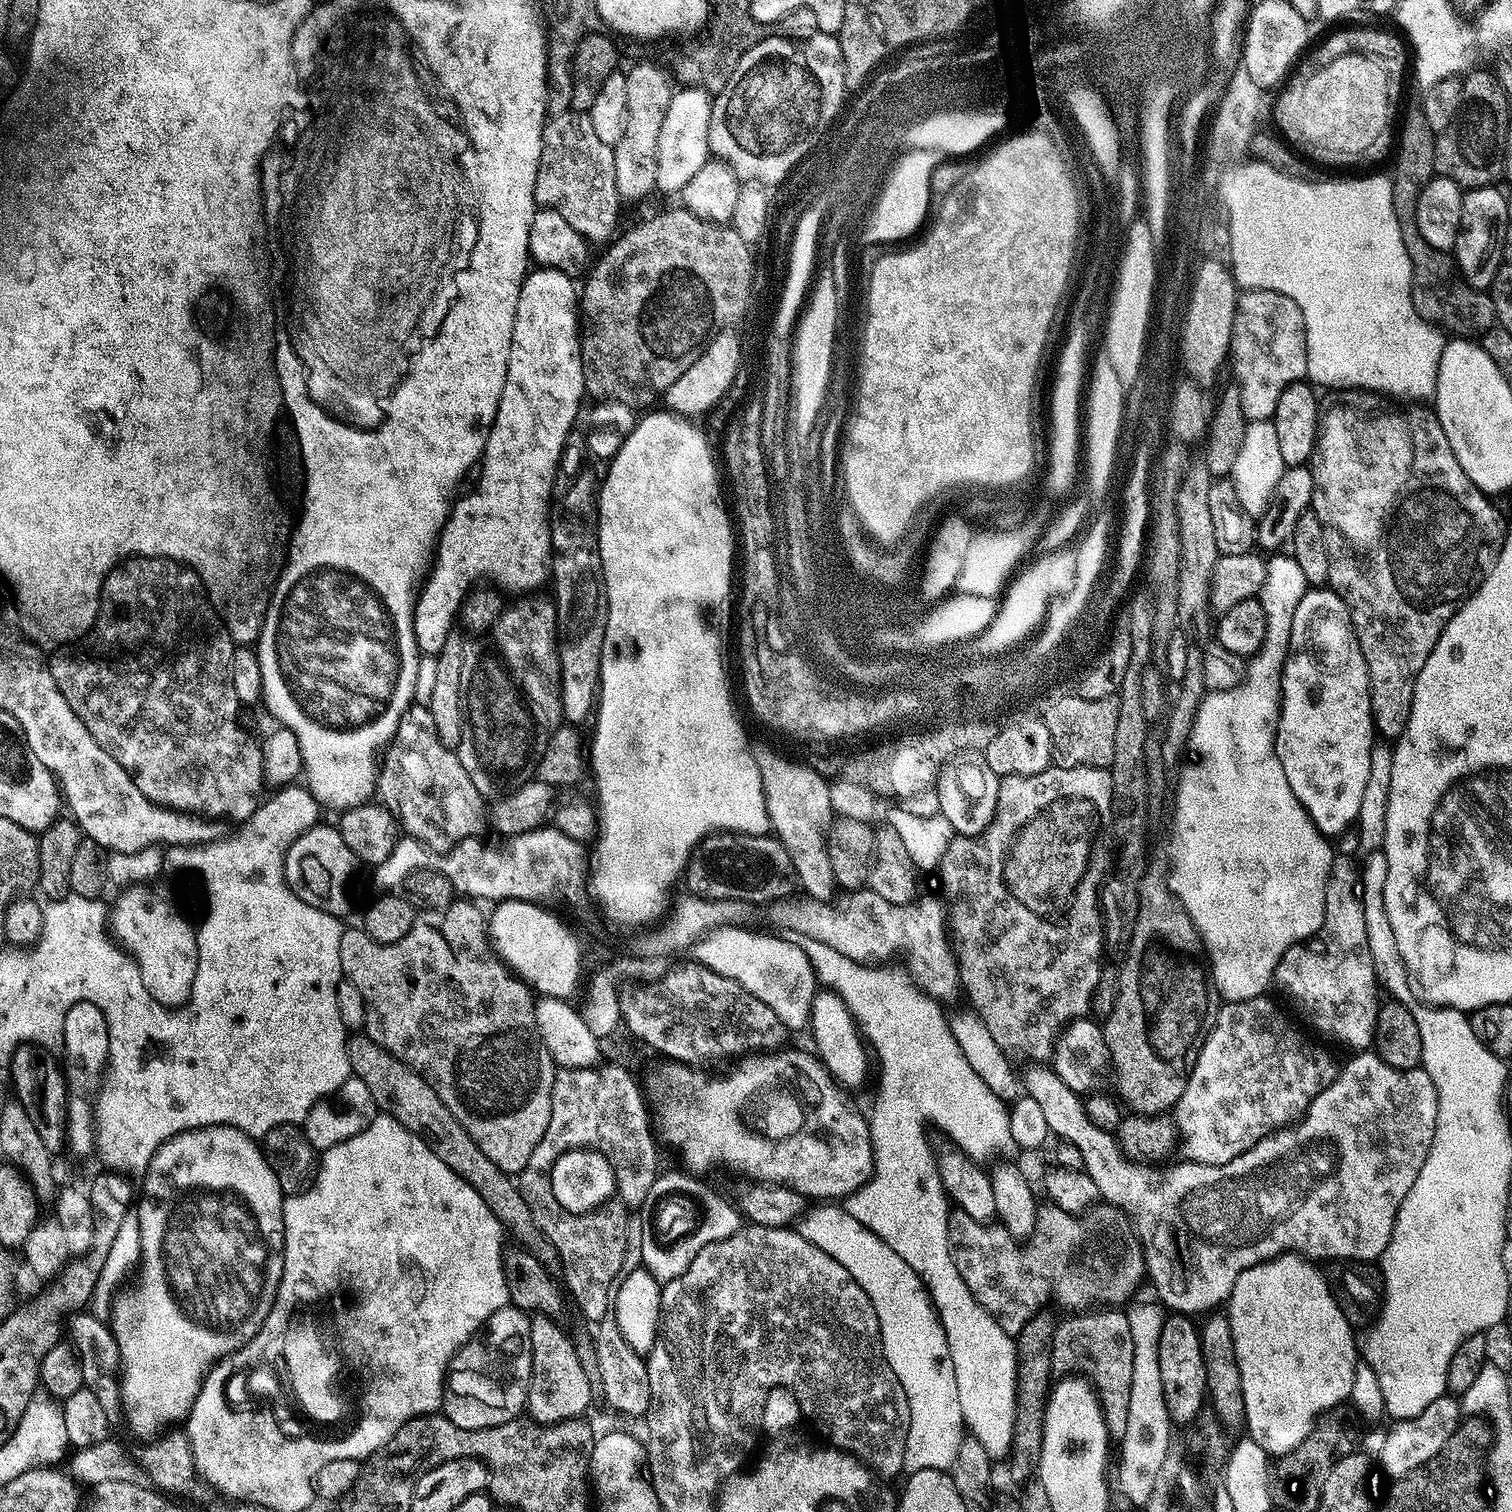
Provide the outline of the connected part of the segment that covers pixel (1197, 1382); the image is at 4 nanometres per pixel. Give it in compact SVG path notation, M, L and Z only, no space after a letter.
M1168 1314L1164 1317L1162 1338L1158 1338L1158 1370L1162 1370L1162 1390L1168 1413L1173 1422L1186 1426L1205 1405L1206 1366L1202 1362L1200 1330L1197 1321L1188 1314Z

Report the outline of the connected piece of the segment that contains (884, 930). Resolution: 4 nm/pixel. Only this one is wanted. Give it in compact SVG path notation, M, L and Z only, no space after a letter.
M868 888L848 892L846 898L848 901L841 908L811 898L778 900L767 912L777 929L789 928L798 934L818 938L818 942L834 946L838 954L857 960L859 964L884 966L895 956L901 956L912 983L937 1002L961 995L960 962L950 939L950 916L943 899L940 901L928 896L924 901L895 904L886 902L886 898Z

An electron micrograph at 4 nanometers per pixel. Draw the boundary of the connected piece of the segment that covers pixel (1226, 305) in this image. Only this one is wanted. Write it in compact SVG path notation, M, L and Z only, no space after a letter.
M1208 262L1198 274L1198 282L1196 282L1194 298L1192 298L1192 306L1190 306L1190 316L1188 316L1188 324L1186 324L1186 340L1184 340L1186 362L1202 386L1208 386L1213 382L1220 366L1223 362L1225 365L1229 357L1237 303L1236 280L1229 277L1220 264Z

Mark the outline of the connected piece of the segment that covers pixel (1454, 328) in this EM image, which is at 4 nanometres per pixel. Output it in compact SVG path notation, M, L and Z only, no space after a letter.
M1412 106L1408 112L1408 121L1399 129L1398 148L1400 144L1400 153L1396 156L1396 169L1390 172L1392 181L1392 205L1394 214L1400 220L1400 229L1402 230L1402 242L1406 246L1406 254L1410 258L1412 267L1412 301L1414 310L1427 324L1433 328L1439 328L1445 333L1451 334L1456 338L1480 338L1485 332L1490 331L1497 323L1496 307L1492 301L1491 295L1485 289L1470 286L1470 282L1464 280L1460 269L1456 267L1456 261L1451 255L1426 242L1416 225L1416 211L1418 210L1418 198L1420 191L1432 181L1436 171L1434 166L1434 156L1432 154L1432 144L1429 143L1428 128L1426 126L1426 116L1422 114L1419 106Z

